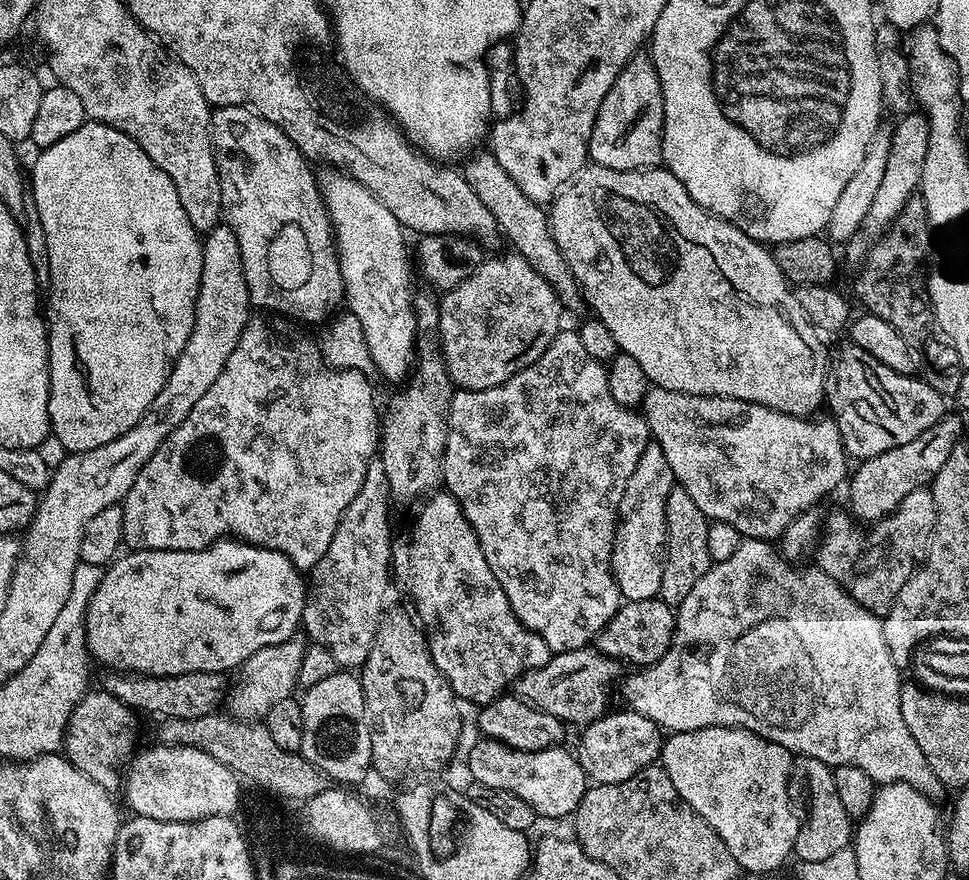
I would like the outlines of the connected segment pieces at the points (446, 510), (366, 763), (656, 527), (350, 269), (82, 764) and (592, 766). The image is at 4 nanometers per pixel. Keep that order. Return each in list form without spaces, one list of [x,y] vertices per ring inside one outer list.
[[[437,490],[420,506],[408,540],[392,545],[391,575],[412,599],[411,607],[428,640],[434,666],[438,666],[461,701],[483,706],[505,695],[524,672],[546,666],[553,652],[537,632],[527,628],[514,614],[506,590],[502,590],[498,578],[494,578],[494,570],[490,570],[490,562],[486,562],[486,554],[482,554],[478,534],[453,496],[447,490]]]
[[[337,670],[328,678],[323,678],[317,685],[310,685],[300,700],[302,710],[302,746],[299,753],[306,757],[318,770],[324,772],[329,781],[340,786],[356,786],[367,778],[372,766],[372,733],[370,723],[370,705],[364,697],[359,675],[348,670]]]
[[[649,442],[638,458],[638,466],[634,466],[634,474],[630,474],[626,482],[626,490],[622,490],[616,537],[612,543],[612,576],[625,601],[659,597],[664,549],[668,547],[666,498],[675,484],[670,462],[666,462],[666,454],[662,454],[662,446]]]
[[[324,170],[319,173],[318,183],[336,237],[347,311],[362,322],[373,369],[380,371],[390,383],[399,385],[409,375],[416,358],[416,315],[412,309],[414,268],[408,265],[410,244],[408,248],[404,241],[406,230],[379,198],[354,178]]]
[[[89,690],[76,703],[64,731],[62,754],[86,778],[98,782],[100,788],[121,787],[122,773],[127,769],[136,748],[137,713],[129,705],[103,690]]]
[[[608,710],[597,721],[583,725],[580,745],[574,748],[585,776],[592,784],[617,784],[634,778],[638,770],[657,763],[664,748],[662,729],[650,718],[631,710],[614,712]]]

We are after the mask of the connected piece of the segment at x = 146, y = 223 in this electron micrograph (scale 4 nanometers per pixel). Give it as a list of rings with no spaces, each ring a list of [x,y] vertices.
[[[86,122],[74,130],[74,134],[66,134],[62,142],[54,142],[49,148],[39,149],[36,161],[32,164],[30,174],[30,200],[34,205],[42,229],[46,234],[46,244],[50,256],[50,286],[46,293],[48,326],[48,422],[51,435],[56,436],[58,443],[64,447],[65,453],[85,452],[98,446],[106,446],[106,442],[114,442],[122,434],[130,430],[142,419],[144,413],[151,408],[154,398],[166,386],[176,360],[182,354],[186,342],[190,338],[190,330],[194,330],[196,321],[196,299],[202,282],[202,258],[204,246],[201,233],[186,218],[186,210],[182,210],[182,201],[178,199],[178,190],[174,190],[174,182],[166,178],[166,174],[152,159],[122,130],[114,130],[114,126]]]

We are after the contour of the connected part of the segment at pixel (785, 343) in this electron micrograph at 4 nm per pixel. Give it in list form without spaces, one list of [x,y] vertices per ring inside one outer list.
[[[592,164],[585,166],[556,193],[550,204],[548,212],[548,221],[552,227],[554,234],[554,242],[558,242],[558,250],[562,250],[562,254],[566,258],[566,262],[570,266],[570,270],[574,274],[574,278],[580,284],[580,291],[586,301],[589,309],[593,308],[595,319],[605,324],[606,329],[610,330],[614,336],[619,351],[630,354],[630,358],[634,358],[634,362],[638,362],[638,366],[642,366],[643,372],[646,373],[649,385],[665,388],[666,390],[674,390],[682,394],[690,394],[691,396],[721,396],[722,398],[734,398],[742,402],[754,402],[758,406],[766,406],[770,410],[778,410],[782,414],[790,414],[791,416],[811,417],[813,414],[819,413],[824,399],[824,379],[826,378],[826,370],[828,369],[829,349],[824,349],[821,333],[811,324],[810,318],[806,316],[802,305],[793,285],[789,284],[788,279],[782,274],[782,270],[778,270],[778,262],[775,255],[760,241],[754,240],[754,252],[756,252],[756,300],[746,294],[744,290],[740,290],[720,268],[718,264],[718,256],[712,254],[708,248],[698,246],[698,242],[690,242],[672,222],[672,218],[668,214],[664,214],[656,204],[648,202],[652,196],[648,196],[646,192],[680,192],[684,189],[682,182],[678,182],[678,178],[674,178],[674,174],[663,166],[655,168],[642,168],[639,172],[623,172],[622,170],[610,170],[606,166],[598,166]]]

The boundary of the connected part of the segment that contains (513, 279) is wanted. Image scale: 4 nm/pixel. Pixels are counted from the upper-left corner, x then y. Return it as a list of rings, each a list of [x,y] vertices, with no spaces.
[[[509,254],[505,260],[485,258],[470,278],[458,282],[458,286],[443,293],[440,300],[440,349],[453,385],[466,392],[486,390],[506,382],[506,378],[514,378],[518,370],[538,362],[562,330],[560,312],[562,305],[558,294],[526,258],[515,254]]]

